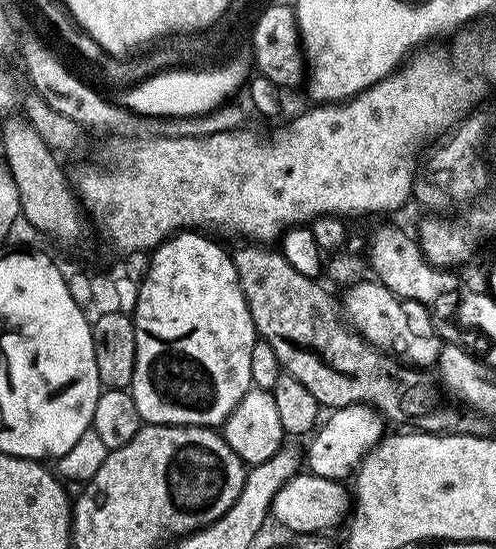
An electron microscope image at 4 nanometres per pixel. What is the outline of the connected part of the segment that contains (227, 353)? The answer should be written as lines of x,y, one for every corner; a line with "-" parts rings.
178,232
157,246
149,255
150,267
146,270
146,279
138,290
138,303
132,309
134,327
136,328
136,372
134,383
129,391
134,395
136,408
140,412
143,423
156,426
204,426
218,428
225,423
226,417
240,404
240,400
252,388
252,348
256,341
254,321
246,306
246,297
238,283
238,273
234,267
234,259
229,253
225,254
216,243
202,232

